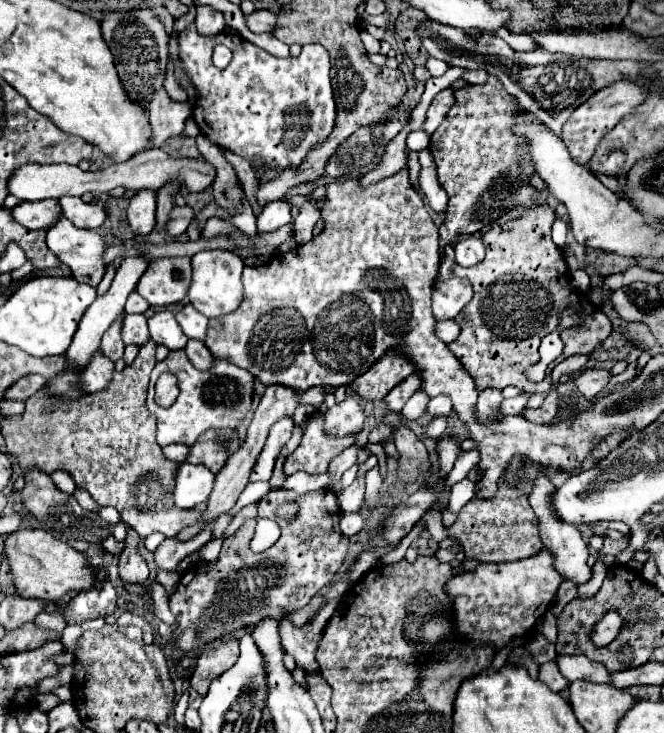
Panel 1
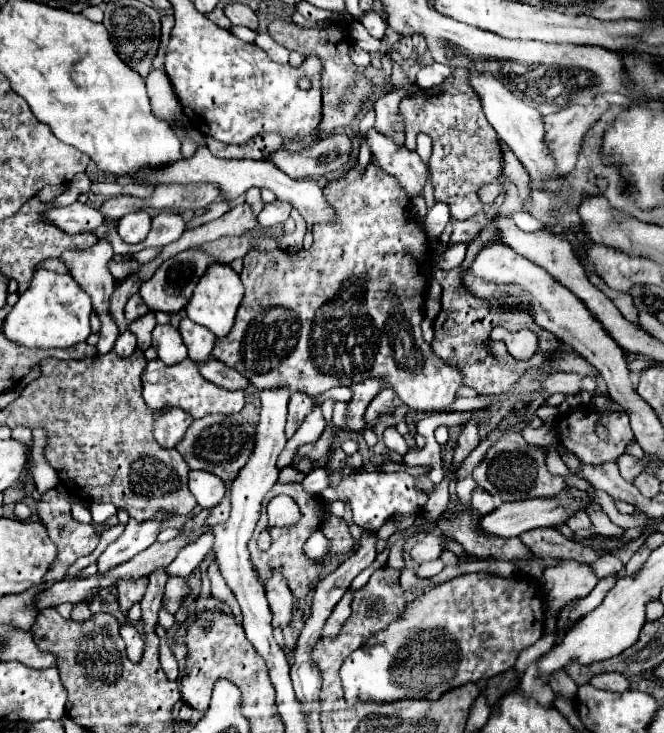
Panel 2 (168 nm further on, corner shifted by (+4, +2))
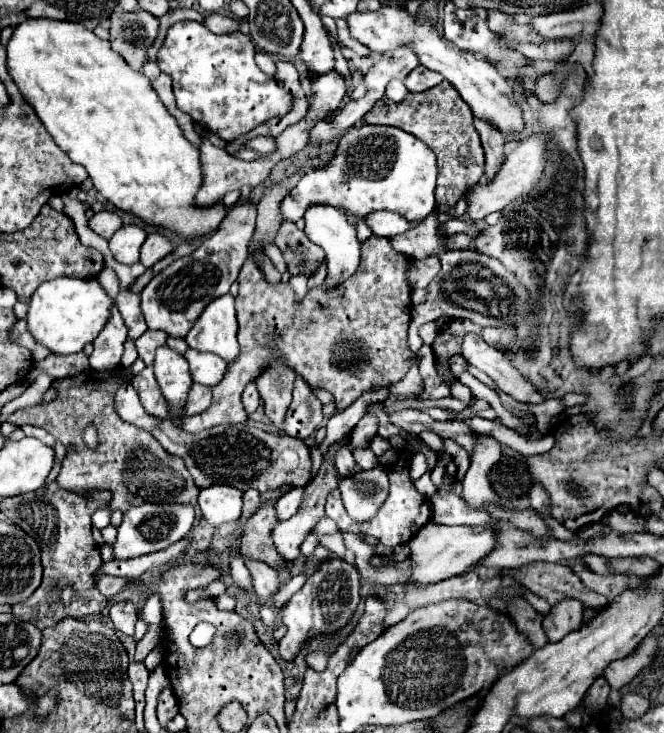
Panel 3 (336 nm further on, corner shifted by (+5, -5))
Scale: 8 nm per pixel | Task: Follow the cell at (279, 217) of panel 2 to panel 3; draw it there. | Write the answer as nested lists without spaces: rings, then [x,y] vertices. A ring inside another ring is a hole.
[[[361,124],[343,134],[329,166],[313,168],[299,180],[299,184],[281,200],[279,212],[283,220],[297,222],[303,218],[305,206],[321,202],[339,210],[349,210],[357,216],[389,210],[411,222],[419,222],[435,210],[435,180],[435,154],[419,138],[393,126]]]

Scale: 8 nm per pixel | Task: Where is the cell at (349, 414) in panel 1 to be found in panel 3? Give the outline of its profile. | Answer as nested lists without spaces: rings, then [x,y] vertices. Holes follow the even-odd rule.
[[[163,420],[153,436],[169,454],[185,460],[187,470],[199,488],[227,484],[239,490],[255,488],[259,492],[269,492],[281,488],[283,484],[307,486],[311,480],[311,456],[305,442],[285,434],[271,434],[267,432],[267,426],[259,430],[247,424],[221,424],[197,434],[189,434],[177,430],[169,420]]]

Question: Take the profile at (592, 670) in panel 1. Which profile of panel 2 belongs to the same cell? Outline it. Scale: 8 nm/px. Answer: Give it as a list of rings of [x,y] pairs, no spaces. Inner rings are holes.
[[[602,673],[592,679],[592,685],[596,689],[606,689],[606,691],[614,691],[614,693],[624,693],[630,689],[630,681],[620,673]]]

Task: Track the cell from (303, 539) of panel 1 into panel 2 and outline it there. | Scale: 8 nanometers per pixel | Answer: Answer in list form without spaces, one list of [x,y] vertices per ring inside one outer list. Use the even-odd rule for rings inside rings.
[[[276,483],[276,485],[266,493],[266,497],[264,497],[260,521],[258,521],[258,525],[256,525],[254,537],[250,539],[250,555],[252,555],[254,567],[256,567],[258,573],[260,573],[260,579],[262,579],[262,581],[270,579],[270,575],[272,575],[274,571],[282,573],[282,575],[288,579],[288,585],[290,585],[290,589],[292,589],[292,595],[298,597],[298,599],[304,599],[304,597],[310,593],[310,585],[312,585],[316,579],[320,579],[320,571],[322,571],[322,567],[324,567],[322,563],[308,559],[308,557],[304,555],[304,551],[302,551],[302,545],[306,543],[306,539],[308,539],[316,529],[320,529],[320,525],[322,525],[322,521],[320,521],[320,507],[322,507],[322,501],[320,501],[316,495],[304,493],[304,489],[302,489],[300,483]],[[276,495],[288,495],[288,497],[292,497],[292,499],[298,503],[298,507],[300,507],[302,517],[300,517],[298,523],[294,523],[294,525],[290,525],[290,527],[272,527],[272,529],[270,529],[272,547],[270,547],[268,551],[260,551],[260,549],[256,547],[256,539],[258,539],[258,533],[262,531],[262,527],[266,527],[266,523],[268,523],[266,505],[268,505],[268,501],[274,499]]]

